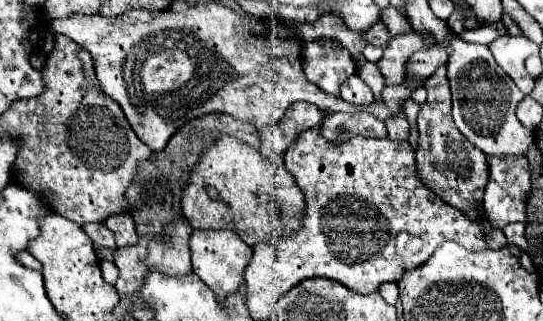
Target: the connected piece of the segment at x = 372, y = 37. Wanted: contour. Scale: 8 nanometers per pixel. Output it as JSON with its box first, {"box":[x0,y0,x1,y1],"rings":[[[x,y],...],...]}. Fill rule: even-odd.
{"box":[362,22,388,46],"rings":[[[378,22],[374,28],[370,28],[370,32],[362,32],[362,36],[372,46],[386,46],[386,42],[388,42],[388,30],[382,22]]]}

